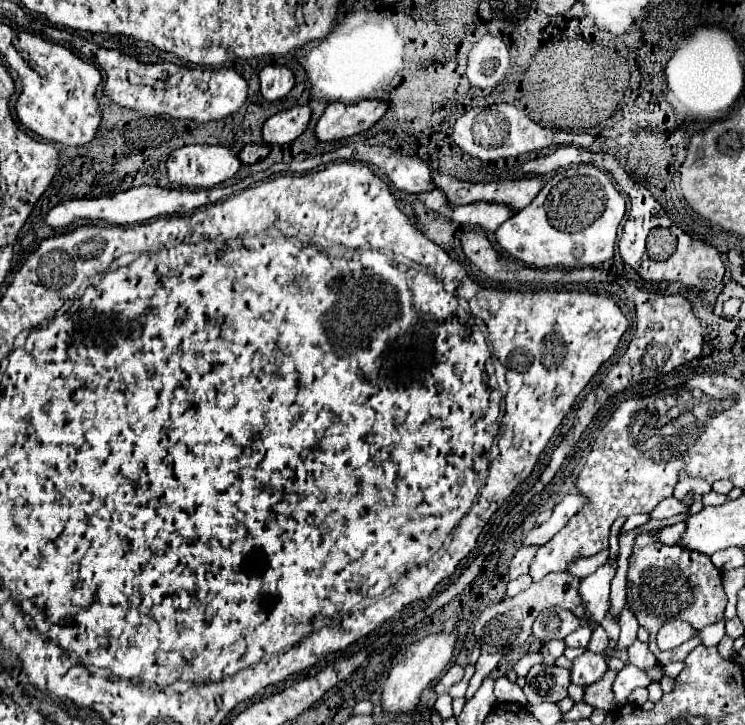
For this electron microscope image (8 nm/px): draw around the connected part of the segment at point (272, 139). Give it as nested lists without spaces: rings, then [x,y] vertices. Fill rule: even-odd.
[[[292,106],[270,116],[264,122],[264,142],[266,144],[290,144],[294,142],[310,122],[312,110],[308,106]]]

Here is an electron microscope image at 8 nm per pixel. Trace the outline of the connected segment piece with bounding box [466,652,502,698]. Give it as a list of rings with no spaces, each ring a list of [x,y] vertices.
[[[482,652],[482,654],[480,654],[480,658],[478,658],[478,662],[476,662],[476,674],[472,676],[470,686],[468,686],[468,690],[466,690],[466,698],[472,698],[472,696],[474,696],[476,688],[478,688],[478,686],[482,684],[482,680],[496,668],[496,664],[498,664],[500,658],[502,658],[502,652],[492,652],[492,654]]]

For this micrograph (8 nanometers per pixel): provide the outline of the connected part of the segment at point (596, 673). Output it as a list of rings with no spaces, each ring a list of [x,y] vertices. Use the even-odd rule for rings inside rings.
[[[586,650],[582,656],[578,656],[574,660],[574,666],[572,666],[572,684],[590,686],[592,682],[600,680],[606,670],[608,670],[606,658],[602,654],[594,654],[594,652]]]

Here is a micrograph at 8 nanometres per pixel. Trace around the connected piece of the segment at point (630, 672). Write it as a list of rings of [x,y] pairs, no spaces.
[[[626,666],[620,670],[616,682],[614,682],[614,694],[616,694],[616,702],[626,704],[630,692],[638,686],[648,688],[652,684],[652,678],[648,676],[646,670],[640,670],[636,666]]]

